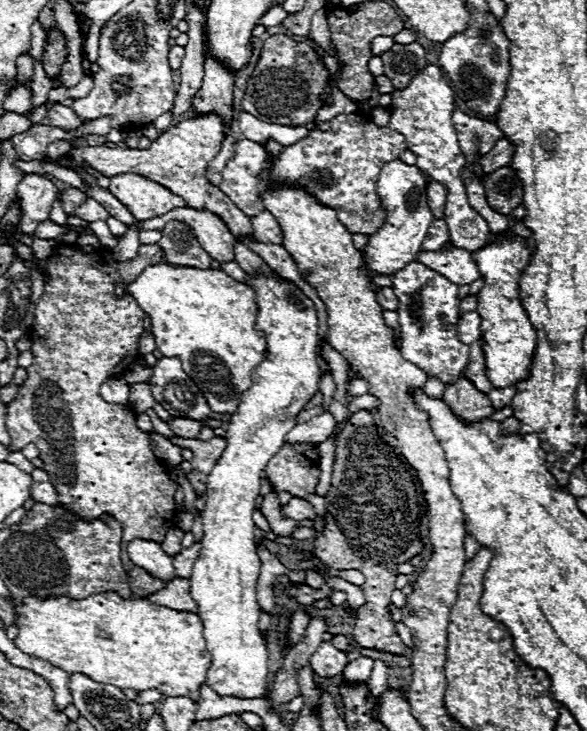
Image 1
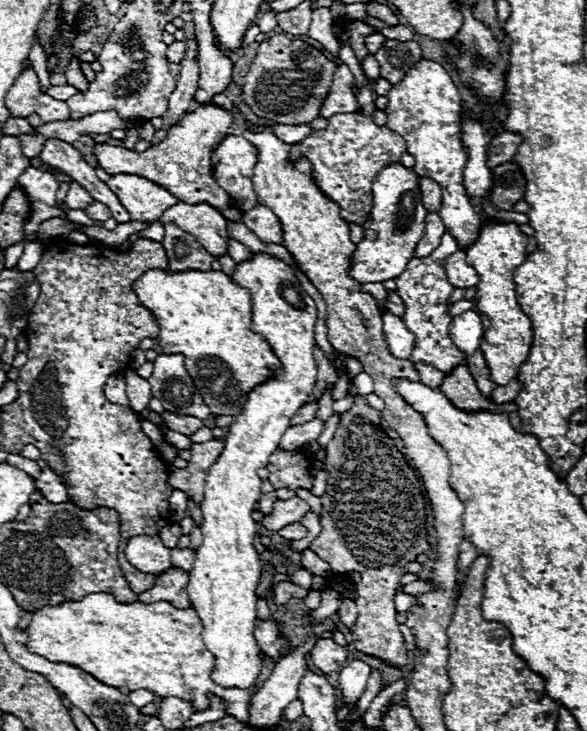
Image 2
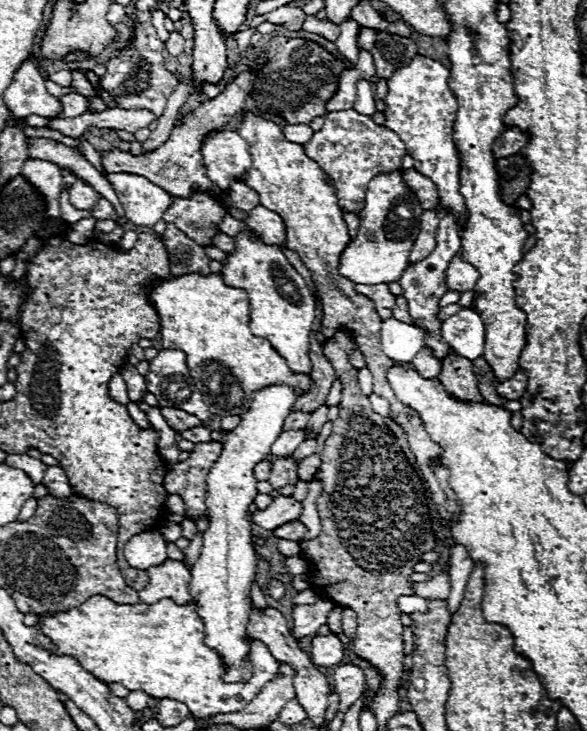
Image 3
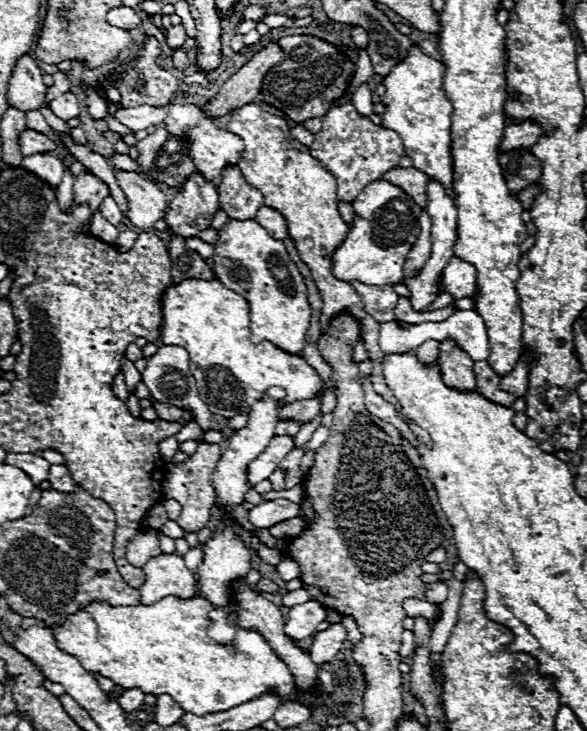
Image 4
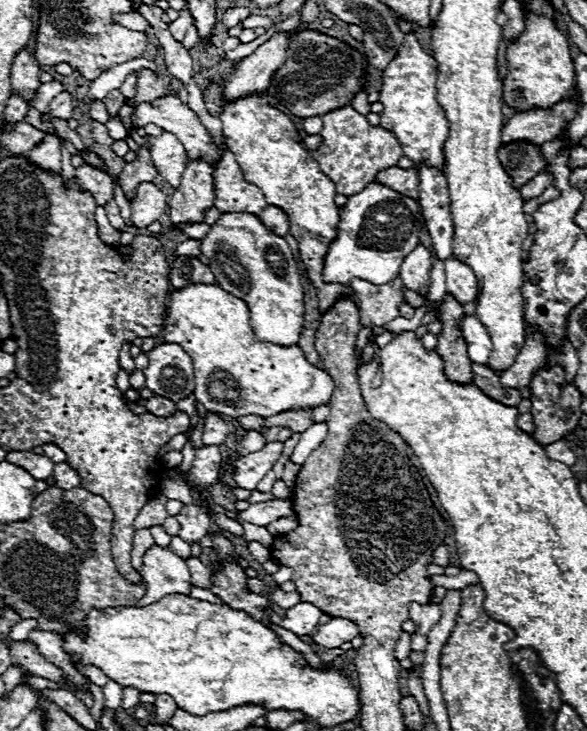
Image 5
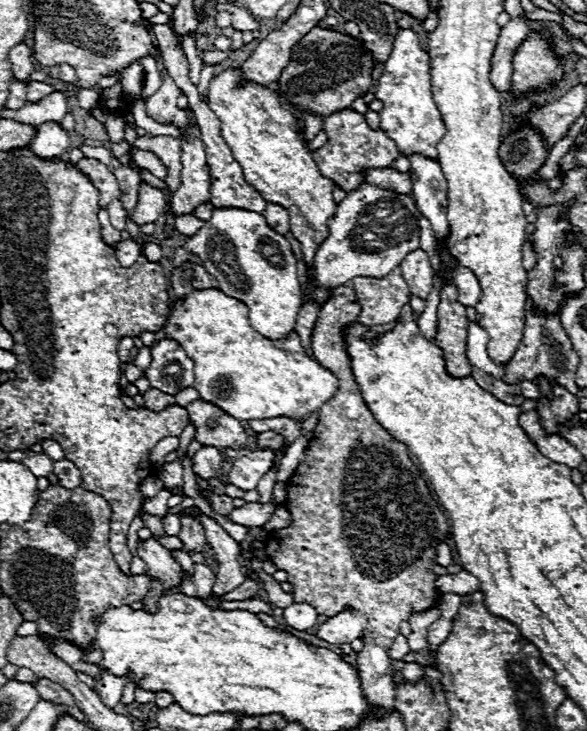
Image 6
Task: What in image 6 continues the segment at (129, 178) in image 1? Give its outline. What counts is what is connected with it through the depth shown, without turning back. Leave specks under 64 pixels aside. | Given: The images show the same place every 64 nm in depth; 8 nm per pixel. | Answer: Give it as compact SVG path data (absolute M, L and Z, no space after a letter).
M148 184L140 186L140 198L138 198L138 206L134 210L134 222L138 226L144 226L144 224L152 224L156 222L166 210L166 196L162 190L158 188L152 188Z

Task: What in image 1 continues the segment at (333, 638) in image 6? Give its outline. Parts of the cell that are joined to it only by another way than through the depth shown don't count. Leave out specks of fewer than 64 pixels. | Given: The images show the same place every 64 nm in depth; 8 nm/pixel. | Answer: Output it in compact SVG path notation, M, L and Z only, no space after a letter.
M322 642L318 646L318 650L310 656L310 666L312 670L322 676L322 678L330 678L340 674L348 664L348 656L346 652L338 650L332 642Z

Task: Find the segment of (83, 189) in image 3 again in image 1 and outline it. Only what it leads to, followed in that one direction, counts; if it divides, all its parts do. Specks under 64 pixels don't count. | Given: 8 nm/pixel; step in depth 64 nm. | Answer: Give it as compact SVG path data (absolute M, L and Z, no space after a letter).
M70 186L66 192L64 192L64 196L62 196L62 204L64 204L64 212L66 214L70 214L78 204L82 204L82 202L86 202L86 194L82 192L82 190L78 190L78 188L74 188L74 186Z

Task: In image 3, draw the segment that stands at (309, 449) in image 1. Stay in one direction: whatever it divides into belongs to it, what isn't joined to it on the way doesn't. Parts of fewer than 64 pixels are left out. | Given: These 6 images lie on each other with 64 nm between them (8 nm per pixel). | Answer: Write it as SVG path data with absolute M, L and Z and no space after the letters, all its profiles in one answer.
M280 458L274 460L272 474L270 474L270 484L274 490L284 488L286 484L296 484L298 478L298 464L292 458Z

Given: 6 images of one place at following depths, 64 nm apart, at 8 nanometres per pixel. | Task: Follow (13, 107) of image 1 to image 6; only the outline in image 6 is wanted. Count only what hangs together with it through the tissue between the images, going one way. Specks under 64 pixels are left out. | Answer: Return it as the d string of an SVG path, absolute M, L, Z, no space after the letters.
M18 44L18 46L10 48L10 64L12 64L14 78L18 78L18 80L28 80L30 72L34 72L32 50L30 50L26 44Z

